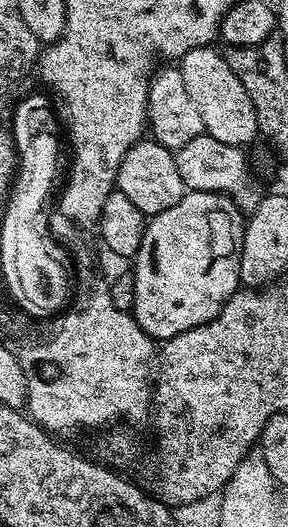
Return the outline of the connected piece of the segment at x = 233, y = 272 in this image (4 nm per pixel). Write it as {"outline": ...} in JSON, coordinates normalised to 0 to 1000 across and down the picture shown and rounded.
{"outline":[[[667,364],[556,406],[517,412],[500,436],[500,459],[486,459],[479,484],[462,488],[465,609],[538,649],[594,645],[639,626],[667,626],[698,615],[726,615],[750,596],[833,546],[833,482],[847,404],[813,387],[813,378],[778,364]]]}

